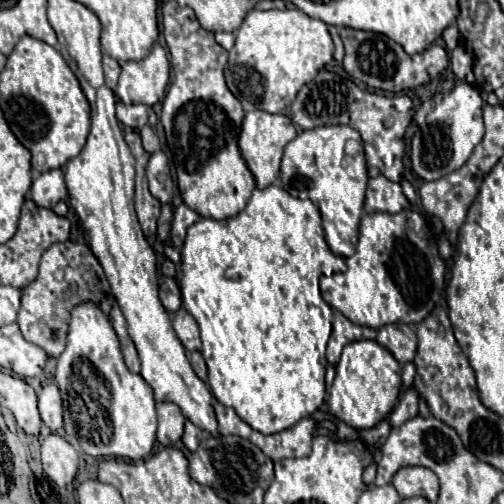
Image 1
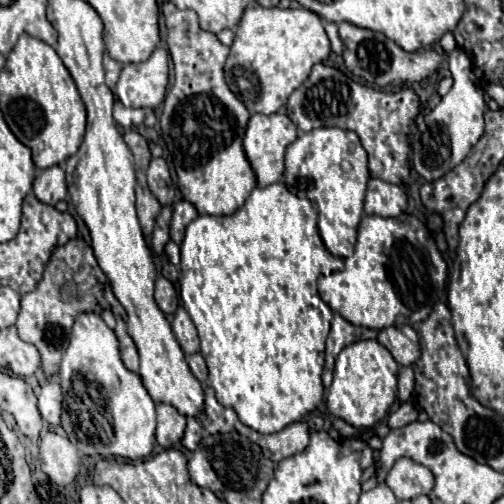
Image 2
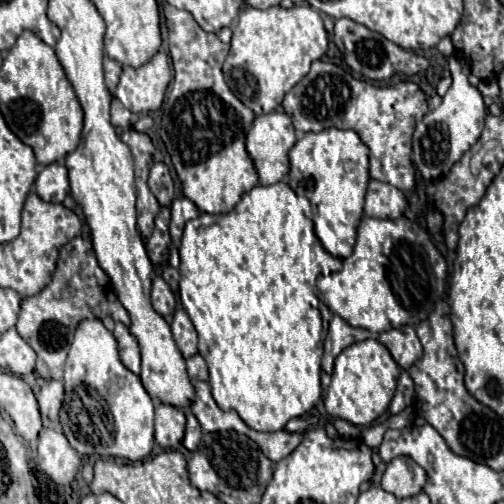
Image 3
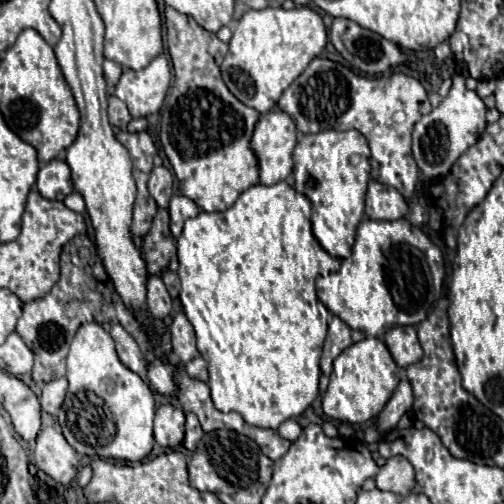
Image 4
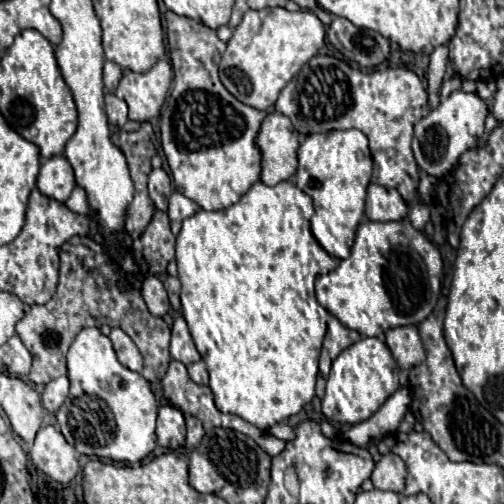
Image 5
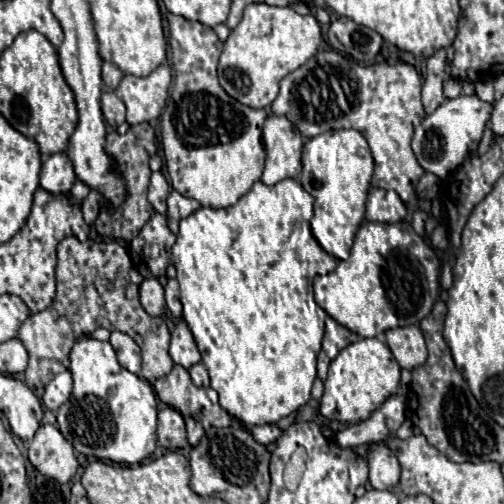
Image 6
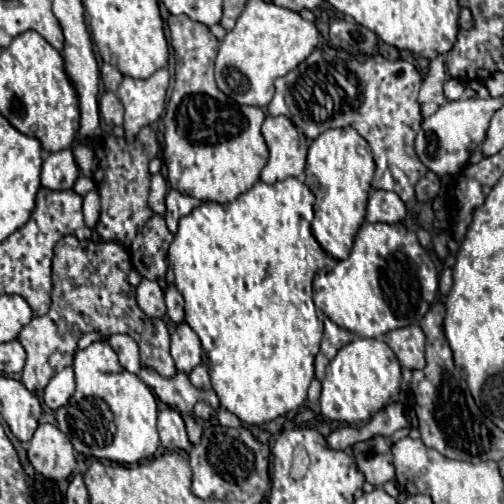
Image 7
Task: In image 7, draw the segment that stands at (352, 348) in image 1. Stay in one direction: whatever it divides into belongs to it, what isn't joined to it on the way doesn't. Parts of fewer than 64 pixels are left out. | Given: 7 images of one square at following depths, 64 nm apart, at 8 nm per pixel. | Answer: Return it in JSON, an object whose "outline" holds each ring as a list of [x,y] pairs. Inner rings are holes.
{"outline":[[[372,338],[352,340],[338,350],[326,368],[326,378],[322,380],[320,412],[328,420],[362,426],[398,394],[400,382],[400,364],[386,342]]]}

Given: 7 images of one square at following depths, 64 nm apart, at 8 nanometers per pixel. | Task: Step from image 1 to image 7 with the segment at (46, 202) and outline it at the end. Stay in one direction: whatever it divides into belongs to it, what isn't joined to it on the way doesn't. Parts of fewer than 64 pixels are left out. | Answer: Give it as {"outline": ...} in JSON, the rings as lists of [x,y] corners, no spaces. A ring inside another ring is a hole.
{"outline":[[[70,148],[52,152],[42,164],[42,186],[50,190],[68,190],[80,176],[74,152]]]}

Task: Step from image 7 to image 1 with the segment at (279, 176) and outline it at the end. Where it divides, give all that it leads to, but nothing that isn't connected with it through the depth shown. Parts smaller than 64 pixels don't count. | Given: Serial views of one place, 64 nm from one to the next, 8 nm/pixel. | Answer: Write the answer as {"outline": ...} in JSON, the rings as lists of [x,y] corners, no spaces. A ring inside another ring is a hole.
{"outline":[[[262,110],[246,114],[238,146],[240,146],[240,152],[242,152],[250,172],[256,178],[258,188],[266,188],[272,182],[276,182],[276,178],[280,174],[282,150],[294,138],[296,138],[296,128],[294,128],[292,120],[286,114],[268,114],[268,112],[262,112]]]}

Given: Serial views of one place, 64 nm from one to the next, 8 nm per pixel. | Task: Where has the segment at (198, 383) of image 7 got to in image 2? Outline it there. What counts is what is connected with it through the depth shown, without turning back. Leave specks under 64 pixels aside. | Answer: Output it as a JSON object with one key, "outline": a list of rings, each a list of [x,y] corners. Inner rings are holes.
{"outline":[[[192,354],[192,356],[186,358],[186,362],[188,362],[192,374],[194,374],[202,384],[206,384],[206,380],[208,380],[208,368],[206,368],[206,362],[204,362],[202,354]]]}

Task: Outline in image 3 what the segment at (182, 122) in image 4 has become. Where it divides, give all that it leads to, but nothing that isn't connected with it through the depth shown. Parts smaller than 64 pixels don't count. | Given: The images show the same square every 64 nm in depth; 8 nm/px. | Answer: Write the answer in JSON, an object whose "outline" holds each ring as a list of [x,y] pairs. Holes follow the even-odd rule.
{"outline":[[[164,4],[162,10],[170,36],[168,46],[174,66],[174,84],[162,104],[160,138],[182,182],[182,194],[190,198],[200,212],[230,212],[240,202],[240,196],[258,184],[254,162],[244,148],[246,134],[256,114],[244,106],[224,82],[222,62],[228,54],[228,44],[216,34],[204,32],[190,12],[170,4]]]}

